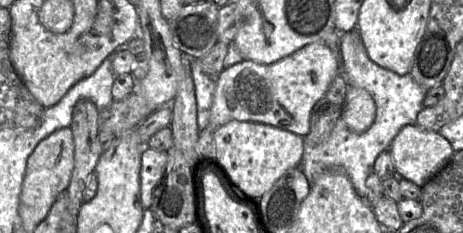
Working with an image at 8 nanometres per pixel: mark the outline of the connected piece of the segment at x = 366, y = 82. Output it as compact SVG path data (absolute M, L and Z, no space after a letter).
M357 29L341 33L340 75L347 86L356 86L366 90L376 105L376 116L372 126L364 133L352 132L340 117L330 137L315 147L304 147L300 168L310 186L317 177L326 171L342 171L352 182L359 197L367 195L366 180L374 172L374 163L390 145L399 131L406 125L416 124L417 115L424 108L426 90L417 84L411 75L398 75L378 66L367 55Z

